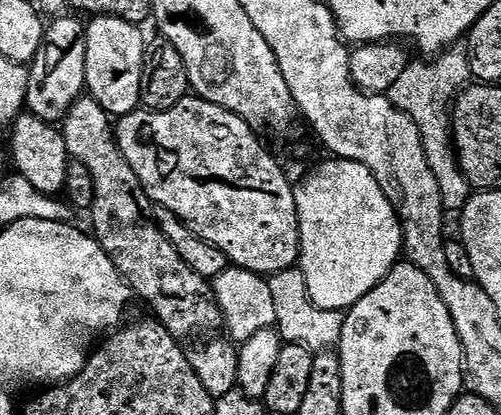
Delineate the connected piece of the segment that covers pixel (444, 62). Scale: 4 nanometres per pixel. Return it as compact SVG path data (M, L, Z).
M455 44L442 51L433 60L426 62L411 61L406 70L389 88L386 95L389 102L400 108L420 128L421 142L424 144L425 159L436 182L440 186L443 211L461 211L466 199L472 193L472 187L458 168L457 155L453 150L453 139L450 133L450 106L462 89L471 83L473 74L469 53Z

